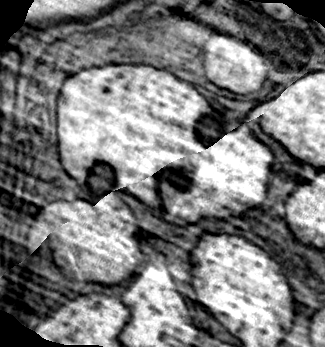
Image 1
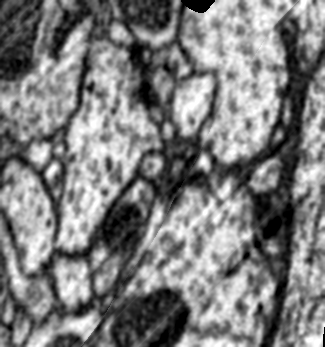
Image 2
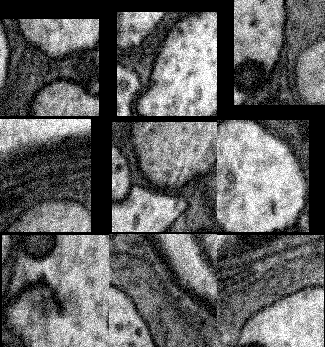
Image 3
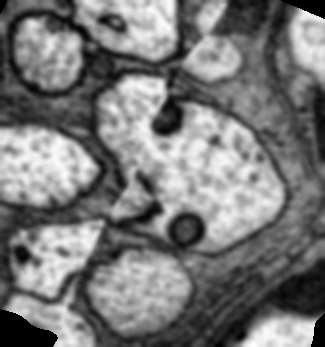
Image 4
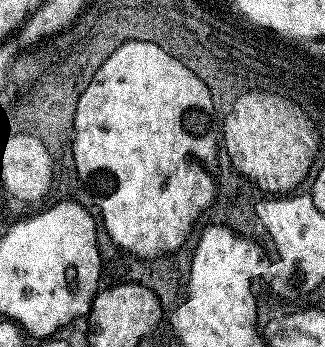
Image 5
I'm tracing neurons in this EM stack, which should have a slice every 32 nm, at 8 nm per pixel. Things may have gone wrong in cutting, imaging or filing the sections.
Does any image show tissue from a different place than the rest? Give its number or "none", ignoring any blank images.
2

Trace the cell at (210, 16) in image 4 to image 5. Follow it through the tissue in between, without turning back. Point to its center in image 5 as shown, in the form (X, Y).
(26, 168)

